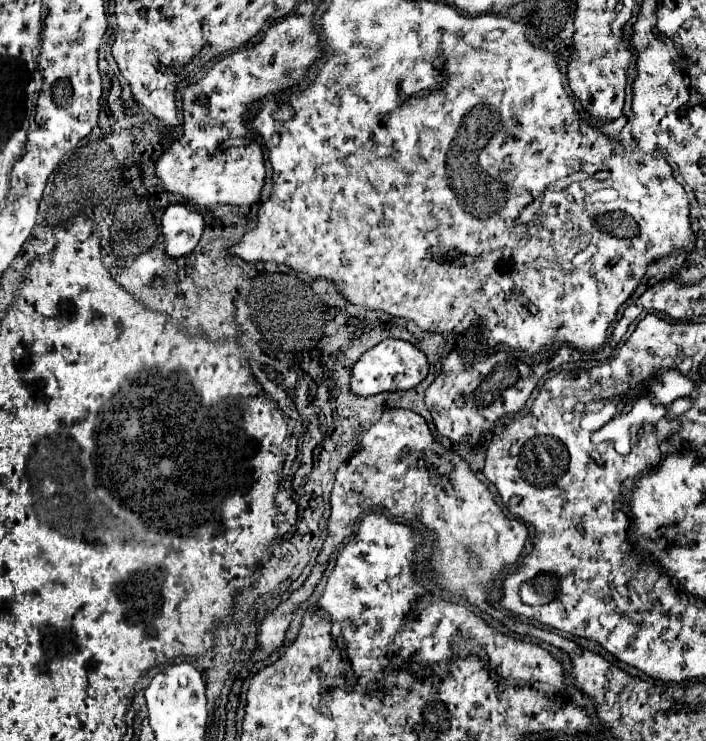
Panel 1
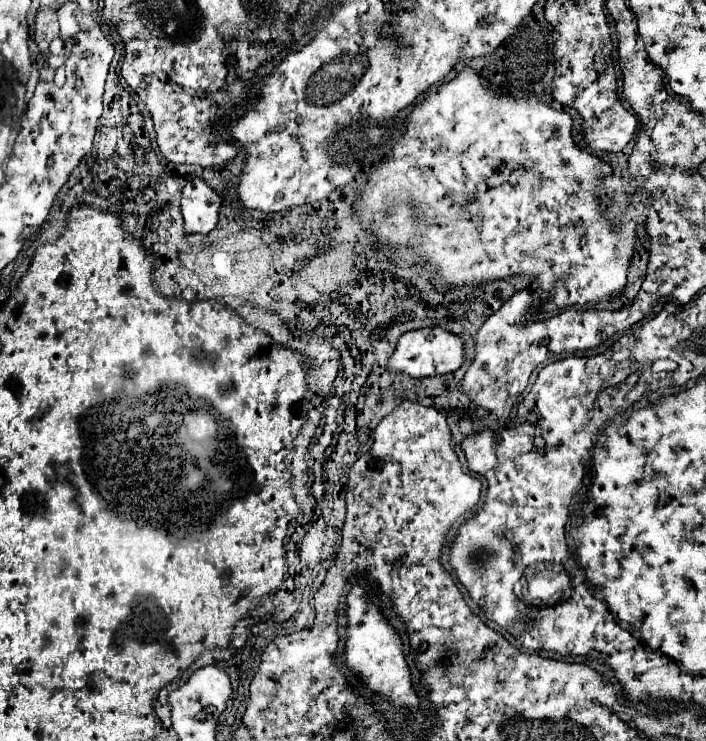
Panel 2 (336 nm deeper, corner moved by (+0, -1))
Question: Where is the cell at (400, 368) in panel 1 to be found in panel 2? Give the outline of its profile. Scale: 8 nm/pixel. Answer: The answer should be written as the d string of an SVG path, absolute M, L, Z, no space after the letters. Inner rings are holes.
M425 327L425 329L407 331L405 335L399 337L397 349L389 359L389 369L421 379L421 377L435 377L435 375L457 371L463 365L463 361L465 361L465 349L461 337L441 327Z

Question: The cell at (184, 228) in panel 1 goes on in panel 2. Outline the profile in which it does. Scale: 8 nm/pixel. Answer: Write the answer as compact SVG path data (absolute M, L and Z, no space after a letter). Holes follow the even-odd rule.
M201 177L187 181L181 199L181 211L185 219L185 233L207 235L219 221L221 197Z

